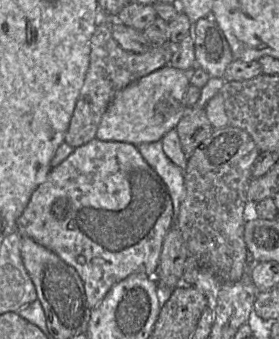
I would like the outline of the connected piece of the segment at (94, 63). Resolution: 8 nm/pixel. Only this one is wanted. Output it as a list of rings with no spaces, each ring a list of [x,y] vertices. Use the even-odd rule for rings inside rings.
[[[98,22],[91,37],[89,68],[64,141],[77,148],[96,138],[102,116],[116,92],[141,77],[169,65],[172,52],[173,45],[170,42],[159,46],[152,45],[149,50],[143,53],[126,51],[112,37],[110,25],[105,22]]]

